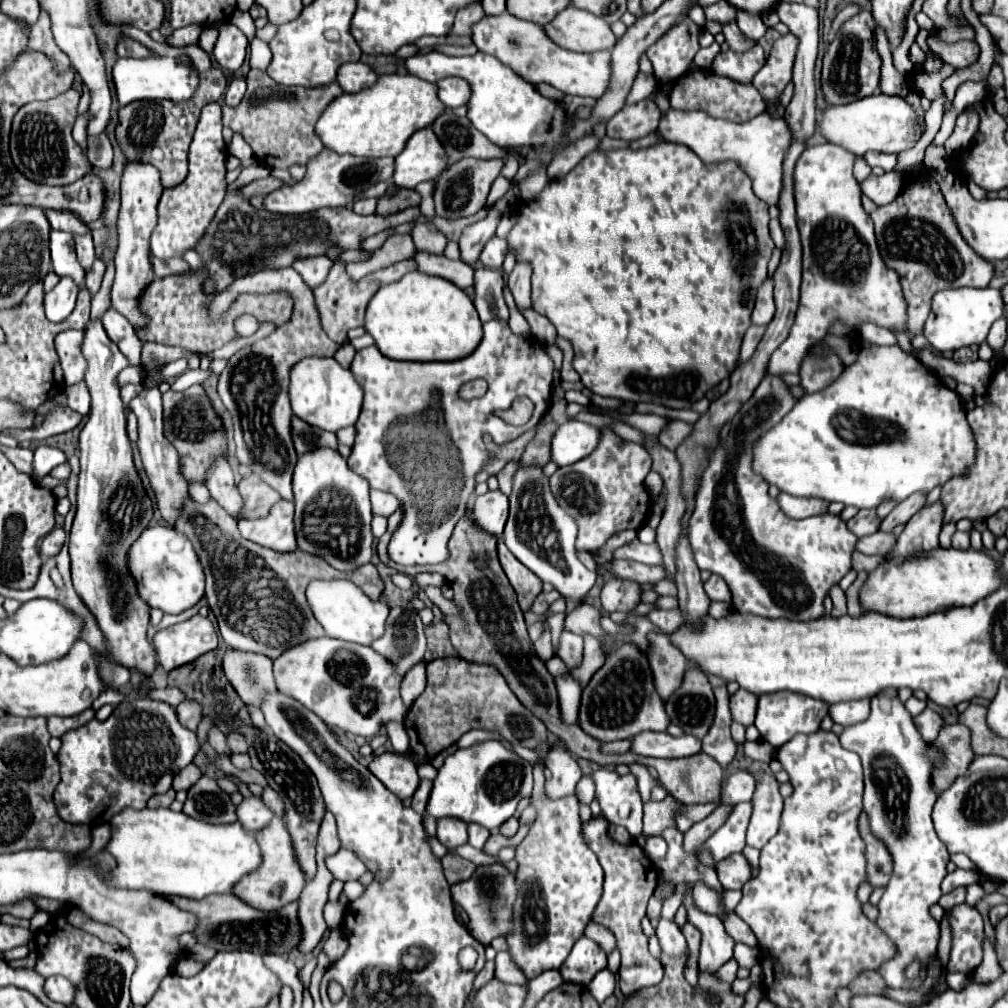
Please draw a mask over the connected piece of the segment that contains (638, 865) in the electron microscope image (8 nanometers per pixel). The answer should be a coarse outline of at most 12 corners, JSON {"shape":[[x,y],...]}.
{"shape":[[602,814],[582,836],[604,868],[592,922],[622,956],[620,990],[656,986],[642,918],[658,870]]}

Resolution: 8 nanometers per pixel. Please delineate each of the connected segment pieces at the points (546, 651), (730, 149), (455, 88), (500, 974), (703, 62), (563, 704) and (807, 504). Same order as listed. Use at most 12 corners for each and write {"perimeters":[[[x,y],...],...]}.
{"perimeters":[[[550,628],[534,642],[538,658],[544,662],[554,656],[550,644]],[[670,108],[658,130],[704,164],[734,160],[778,204],[792,142],[782,118],[716,120]],[[450,76],[438,82],[438,96],[450,110],[464,106],[470,84]],[[508,952],[496,954],[496,978],[526,984]],[[716,42],[708,48],[700,48],[692,60],[694,68],[710,68],[712,60],[720,52]],[[568,674],[556,678],[566,724],[578,720],[580,684]],[[780,494],[778,504],[790,518],[826,514],[820,498],[794,498]]]}

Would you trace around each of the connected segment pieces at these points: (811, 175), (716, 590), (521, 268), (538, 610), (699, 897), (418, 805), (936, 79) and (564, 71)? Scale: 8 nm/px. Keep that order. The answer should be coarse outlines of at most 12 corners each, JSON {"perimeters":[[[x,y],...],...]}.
{"perimeters":[[[854,158],[796,162],[800,302],[768,374],[796,374],[836,322],[906,328]],[[712,574],[704,582],[710,600],[732,602],[730,588]],[[516,262],[508,286],[520,308],[532,308],[526,262]],[[556,590],[538,594],[532,612],[546,614],[548,606],[560,598]],[[694,884],[694,906],[720,916],[724,908],[718,894],[704,884]],[[422,778],[412,796],[412,808],[424,814],[432,780]],[[942,64],[938,72],[912,68],[912,90],[934,102],[944,96],[942,82],[956,68]],[[484,16],[480,52],[530,84],[600,98],[610,52],[556,46],[542,26]]]}

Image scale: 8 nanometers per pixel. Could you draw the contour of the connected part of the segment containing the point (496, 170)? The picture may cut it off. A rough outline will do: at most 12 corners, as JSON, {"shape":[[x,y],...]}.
{"shape":[[458,160],[434,182],[436,214],[486,206],[504,162]]}

